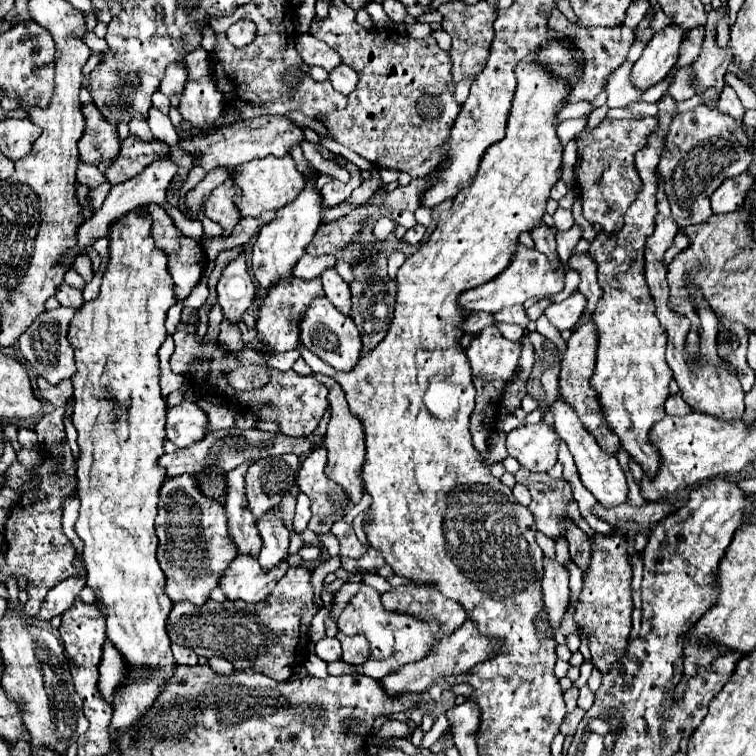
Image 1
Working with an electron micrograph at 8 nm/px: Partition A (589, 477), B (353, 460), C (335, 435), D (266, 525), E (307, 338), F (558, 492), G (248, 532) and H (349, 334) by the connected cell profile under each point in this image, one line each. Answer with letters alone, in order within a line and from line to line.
A
B C
D
E H
F
G

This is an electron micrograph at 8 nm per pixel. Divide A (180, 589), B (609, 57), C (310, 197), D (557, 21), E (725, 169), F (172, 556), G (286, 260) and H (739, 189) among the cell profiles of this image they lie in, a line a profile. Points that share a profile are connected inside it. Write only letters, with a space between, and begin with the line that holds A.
A F
B D
C G
E
H

